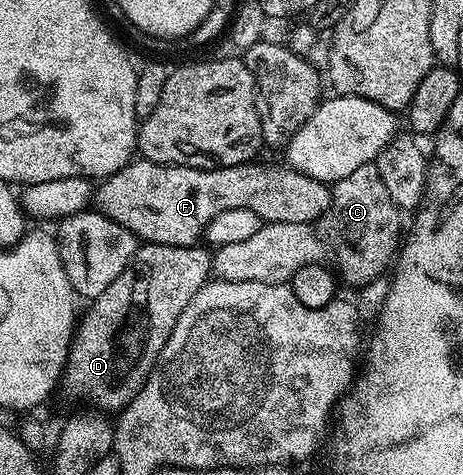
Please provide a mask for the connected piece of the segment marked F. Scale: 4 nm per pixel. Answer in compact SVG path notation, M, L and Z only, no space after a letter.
M134 158L124 164L118 172L104 177L95 188L95 208L107 218L119 222L131 230L138 241L151 244L166 244L172 248L192 248L205 235L205 228L217 214L223 214L228 208L249 206L251 198L262 191L273 191L273 196L281 192L281 200L289 200L289 222L312 225L321 219L329 209L333 197L330 185L316 180L302 172L294 172L288 166L282 168L264 168L261 162L240 164L234 168L208 166L209 168L189 168L180 164L156 164L144 158Z

